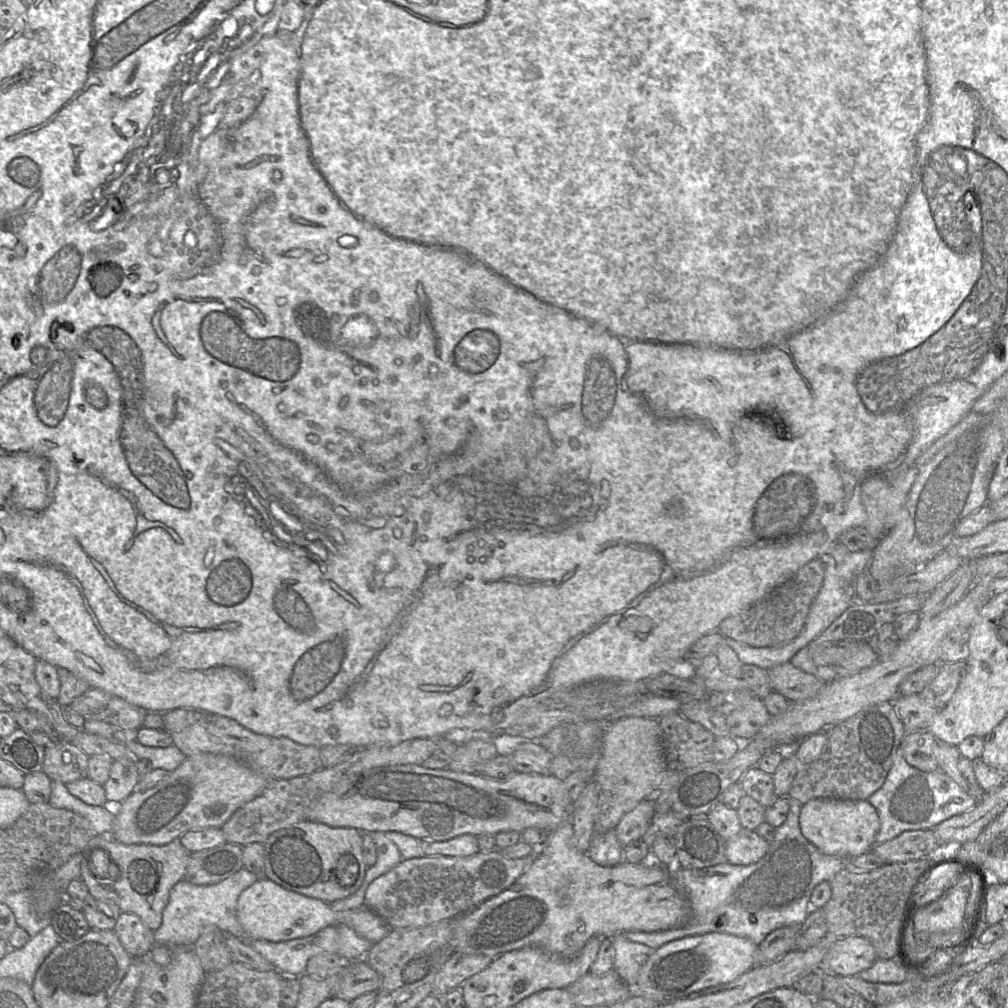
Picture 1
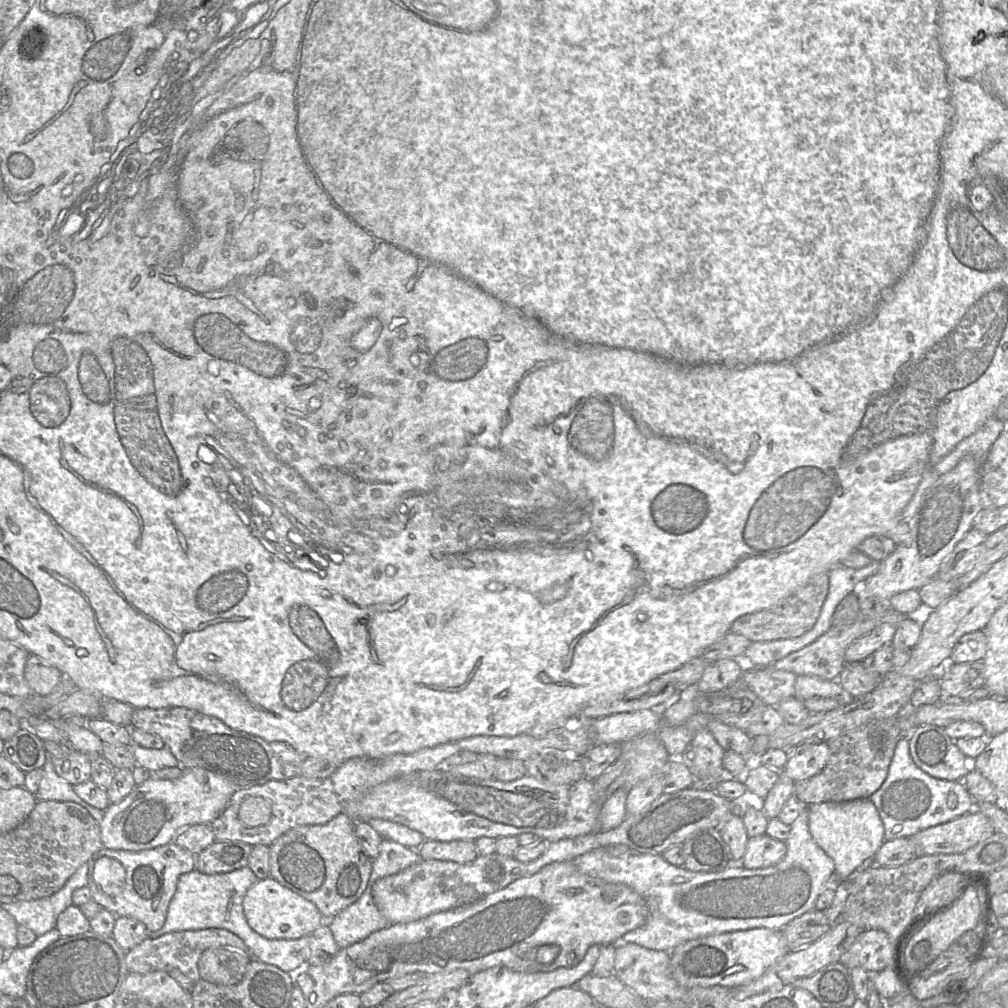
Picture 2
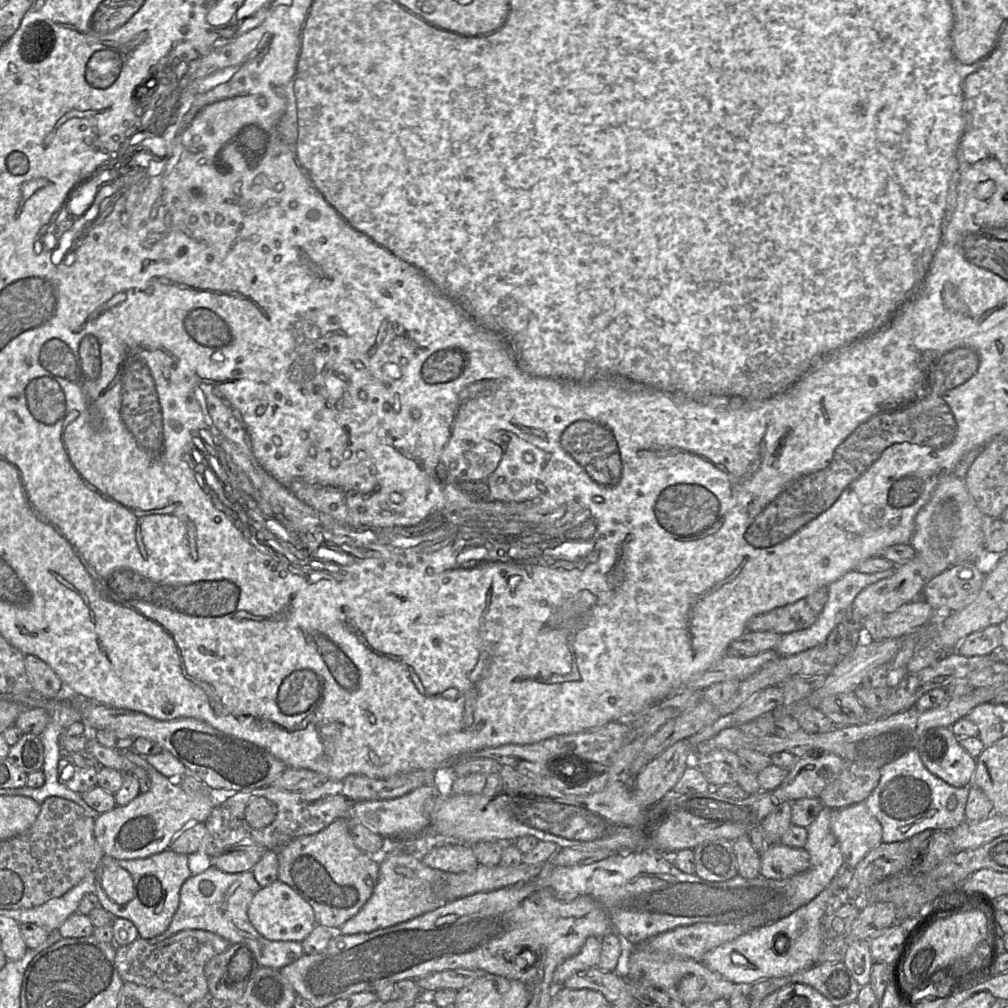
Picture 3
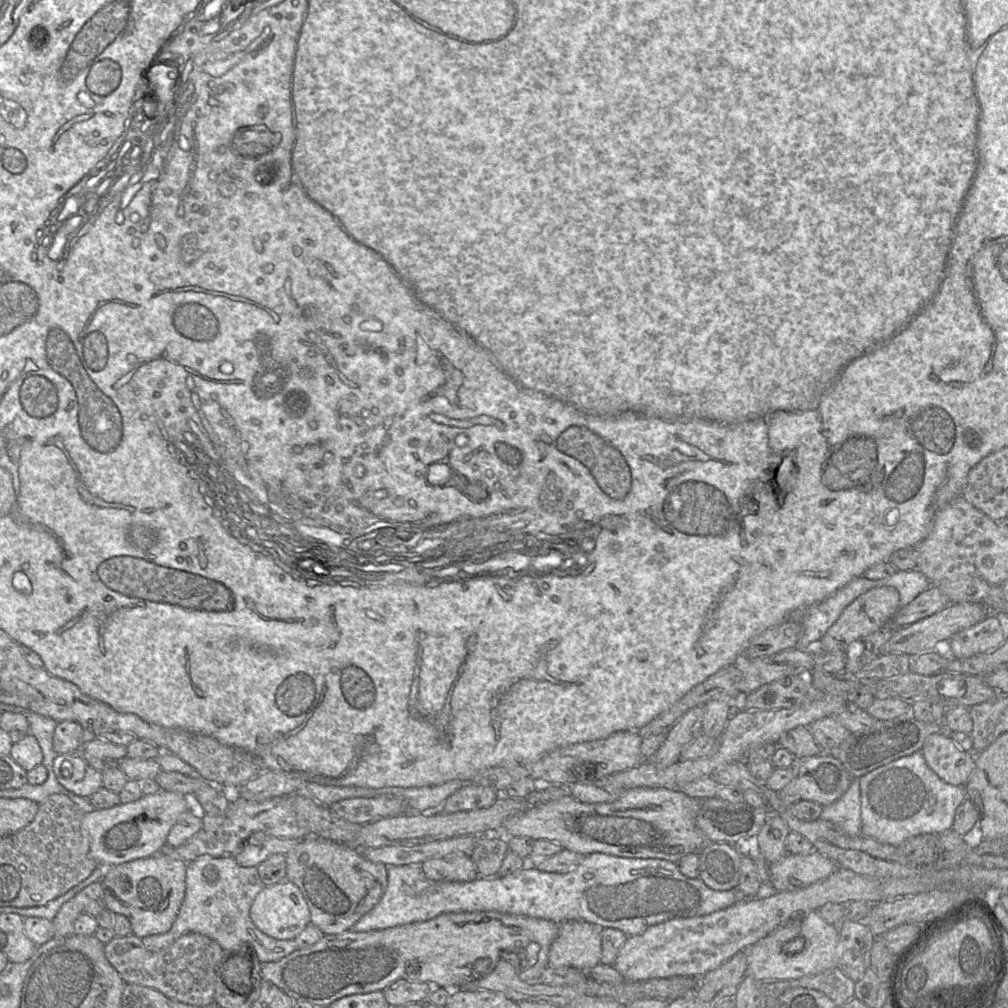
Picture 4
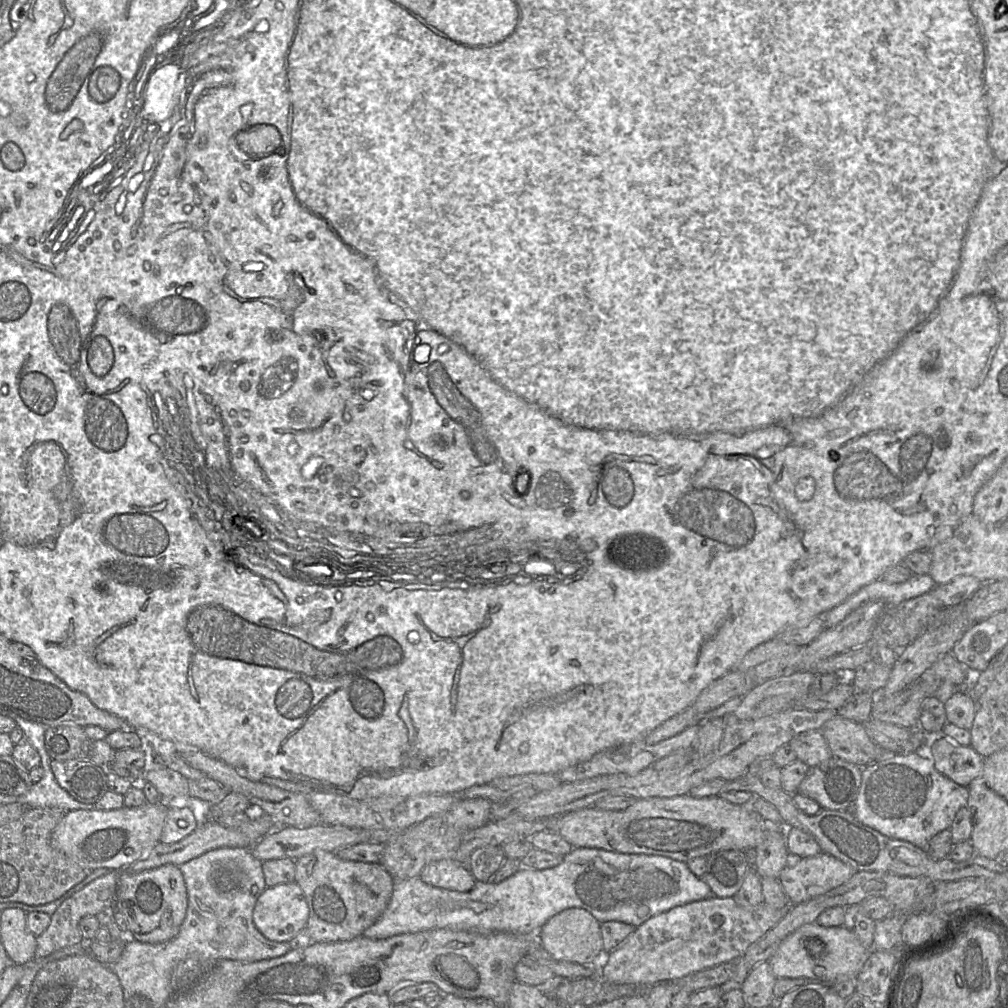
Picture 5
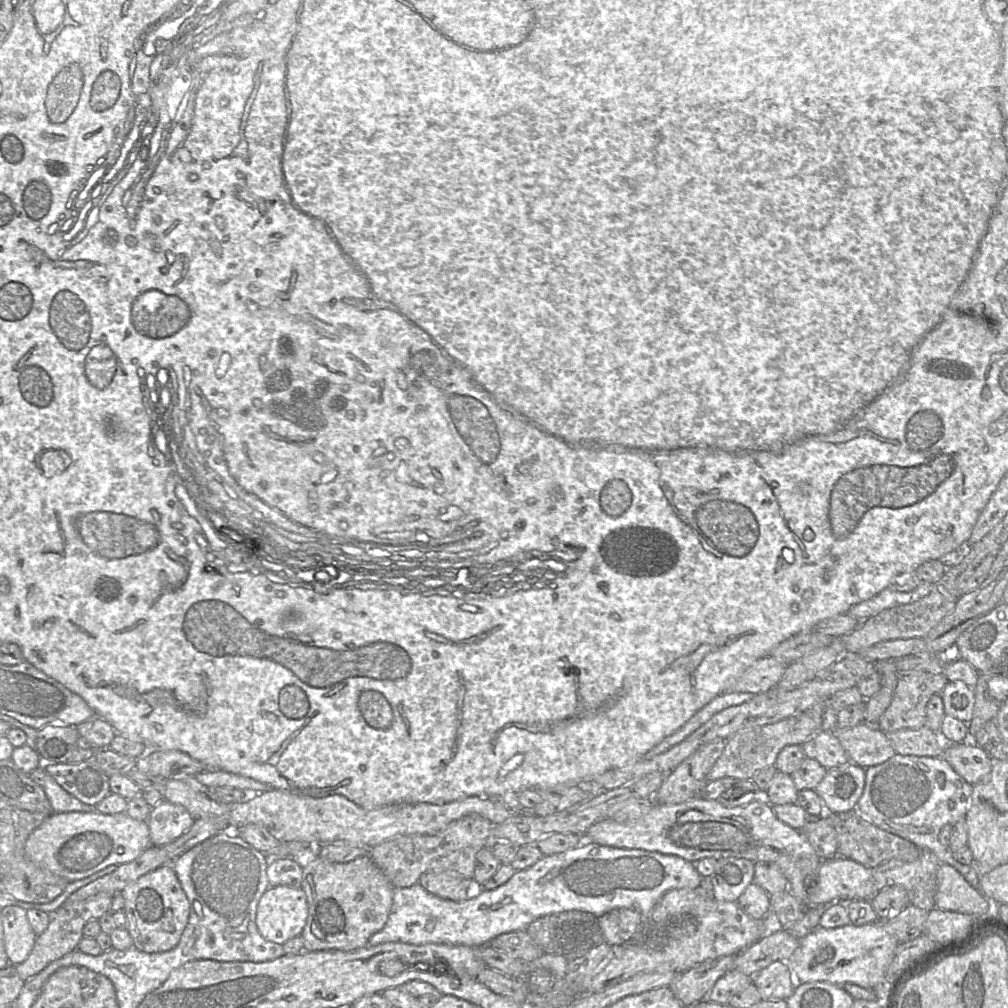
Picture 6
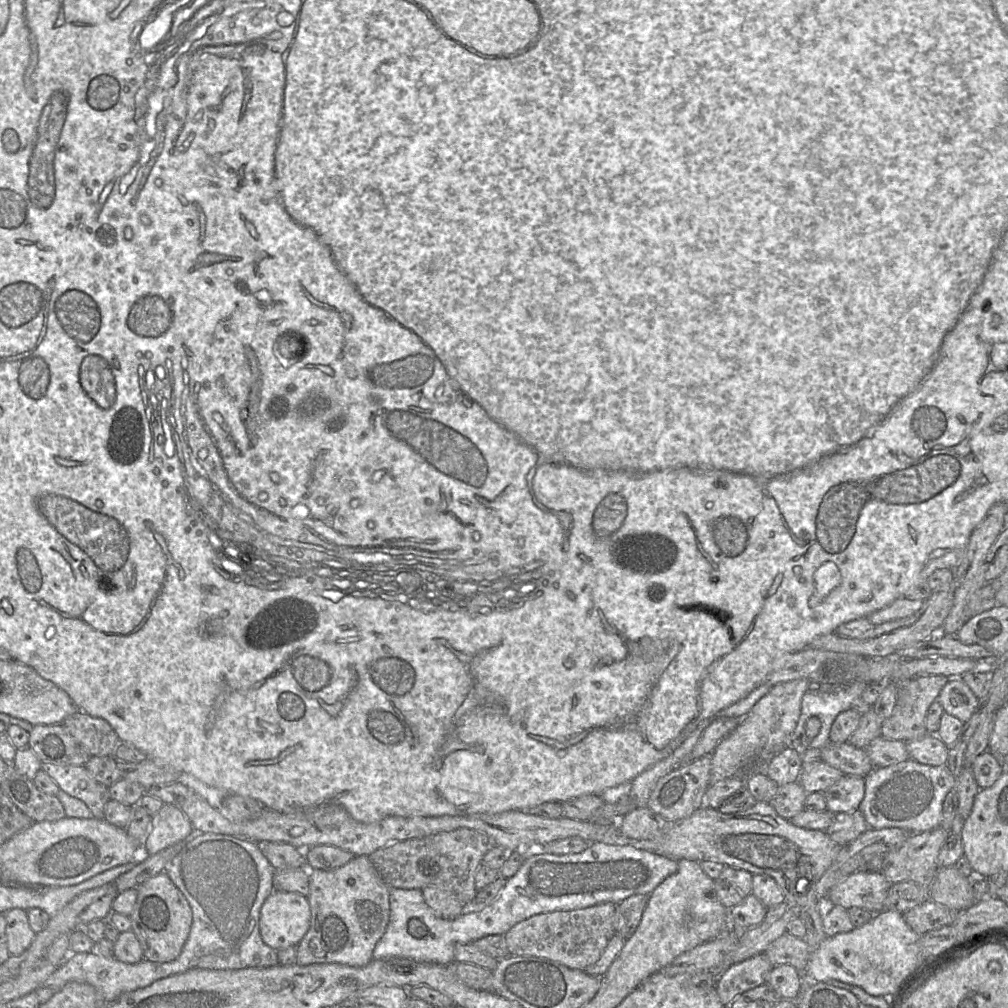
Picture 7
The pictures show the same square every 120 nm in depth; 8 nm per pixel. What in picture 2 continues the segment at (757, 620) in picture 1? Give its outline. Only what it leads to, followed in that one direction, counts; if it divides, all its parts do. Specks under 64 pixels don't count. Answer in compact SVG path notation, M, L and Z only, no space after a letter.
M823 572L811 578L805 585L780 603L736 619L730 628L745 636L751 642L771 641L795 638L808 632L816 623L829 590L829 572Z

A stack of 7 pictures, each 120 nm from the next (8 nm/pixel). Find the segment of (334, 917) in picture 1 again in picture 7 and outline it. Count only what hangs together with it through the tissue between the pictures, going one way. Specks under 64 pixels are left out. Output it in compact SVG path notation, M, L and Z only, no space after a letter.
M274 890L260 910L260 936L275 950L297 946L309 929L310 920L310 905L305 896Z

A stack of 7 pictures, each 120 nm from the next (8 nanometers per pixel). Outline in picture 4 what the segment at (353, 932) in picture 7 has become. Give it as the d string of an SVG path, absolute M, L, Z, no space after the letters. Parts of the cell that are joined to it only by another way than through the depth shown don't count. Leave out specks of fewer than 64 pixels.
M308 836L288 851L286 880L301 891L310 911L310 925L317 927L324 936L349 931L366 913L381 900L388 886L387 866L368 860L360 850L322 837Z

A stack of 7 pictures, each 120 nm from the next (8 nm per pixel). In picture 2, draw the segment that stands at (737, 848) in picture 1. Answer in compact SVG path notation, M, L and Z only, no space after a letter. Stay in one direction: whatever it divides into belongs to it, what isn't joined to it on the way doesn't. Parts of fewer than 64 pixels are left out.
M768 835L749 837L741 866L746 869L760 869L780 862L787 848L784 842L772 839Z

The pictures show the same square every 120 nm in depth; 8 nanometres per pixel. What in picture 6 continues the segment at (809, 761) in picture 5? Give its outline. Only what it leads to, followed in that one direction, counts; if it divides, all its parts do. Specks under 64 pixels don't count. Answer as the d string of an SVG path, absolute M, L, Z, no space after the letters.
M819 731L802 744L802 749L807 758L818 761L827 770L850 762L833 732Z

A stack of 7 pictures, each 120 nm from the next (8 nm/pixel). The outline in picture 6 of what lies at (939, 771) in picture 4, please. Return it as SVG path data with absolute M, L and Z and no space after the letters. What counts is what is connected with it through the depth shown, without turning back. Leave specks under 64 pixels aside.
M973 743L953 744L943 750L941 757L970 785L987 780L991 772L992 759Z

